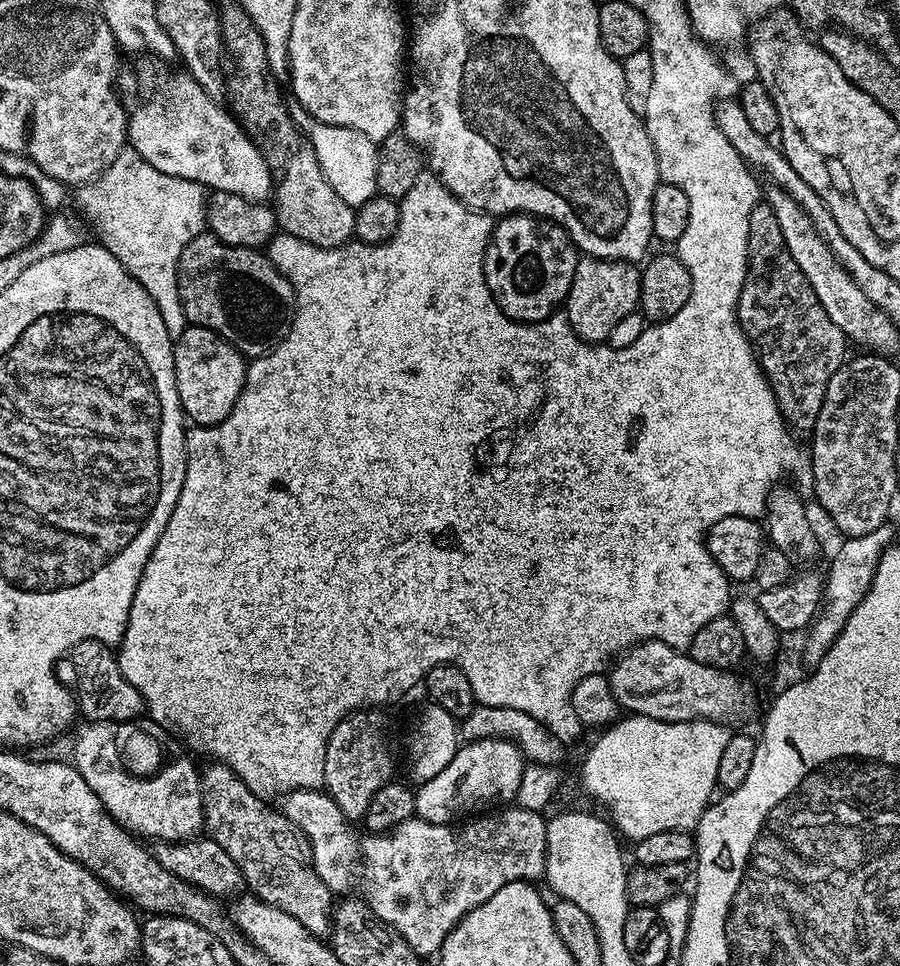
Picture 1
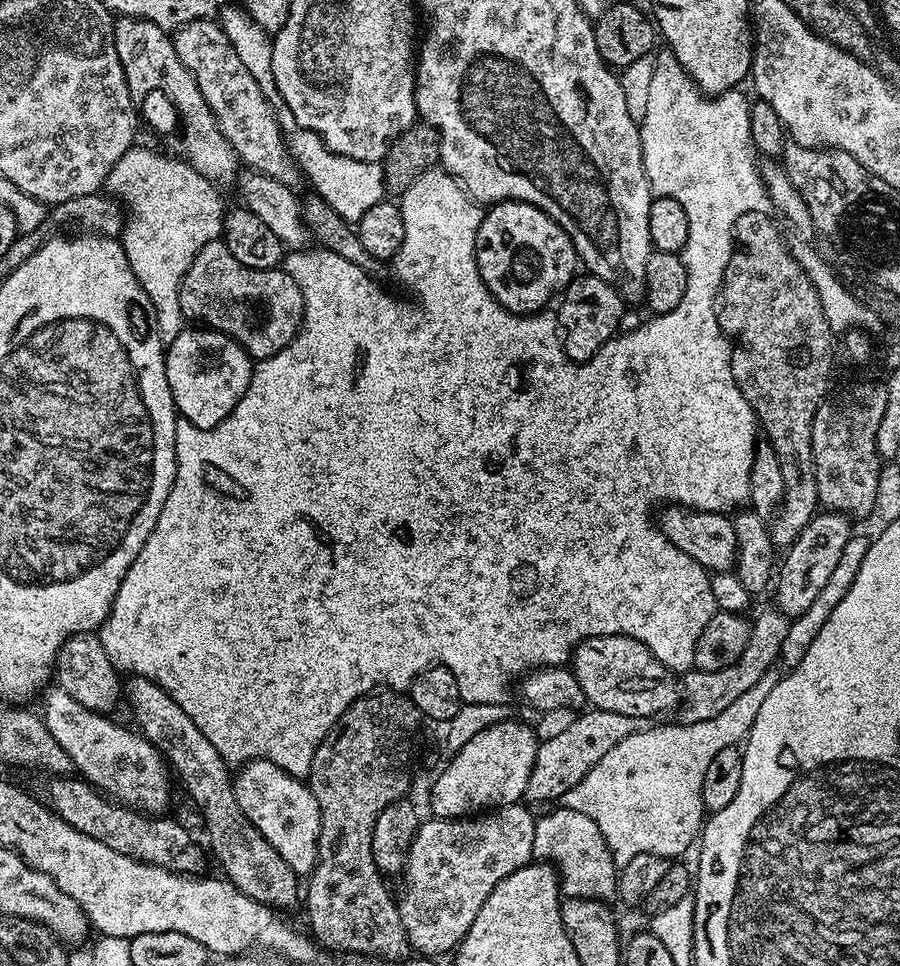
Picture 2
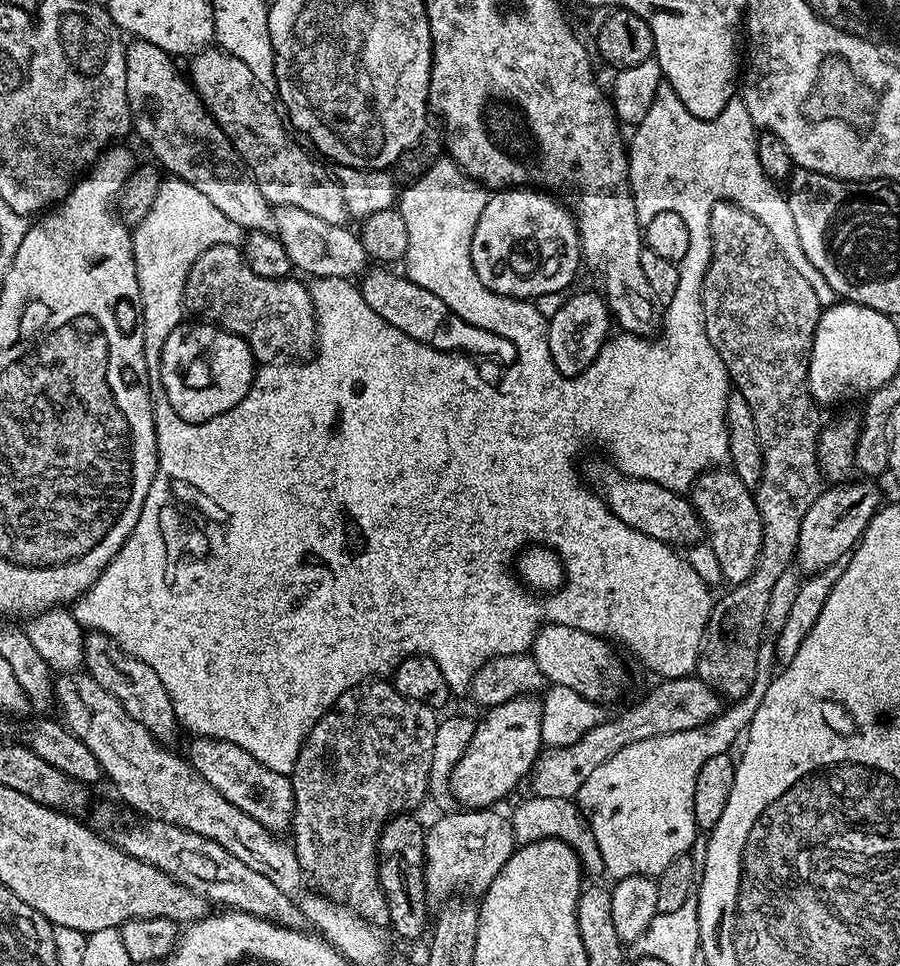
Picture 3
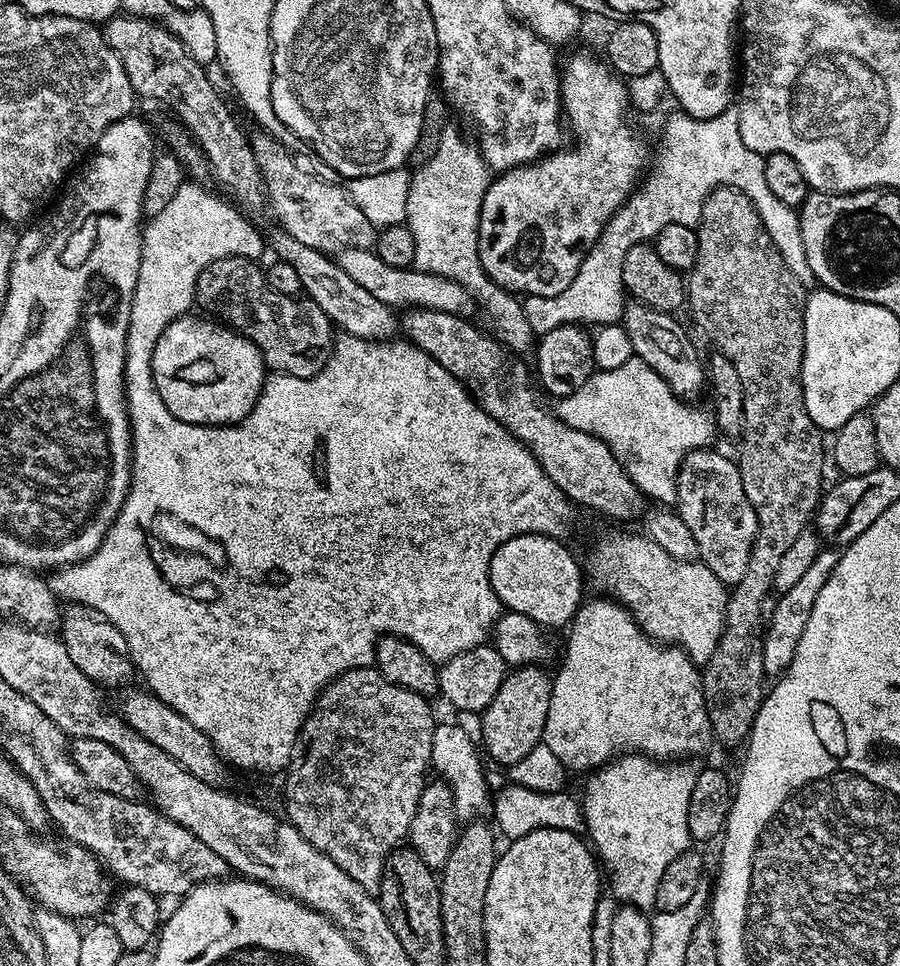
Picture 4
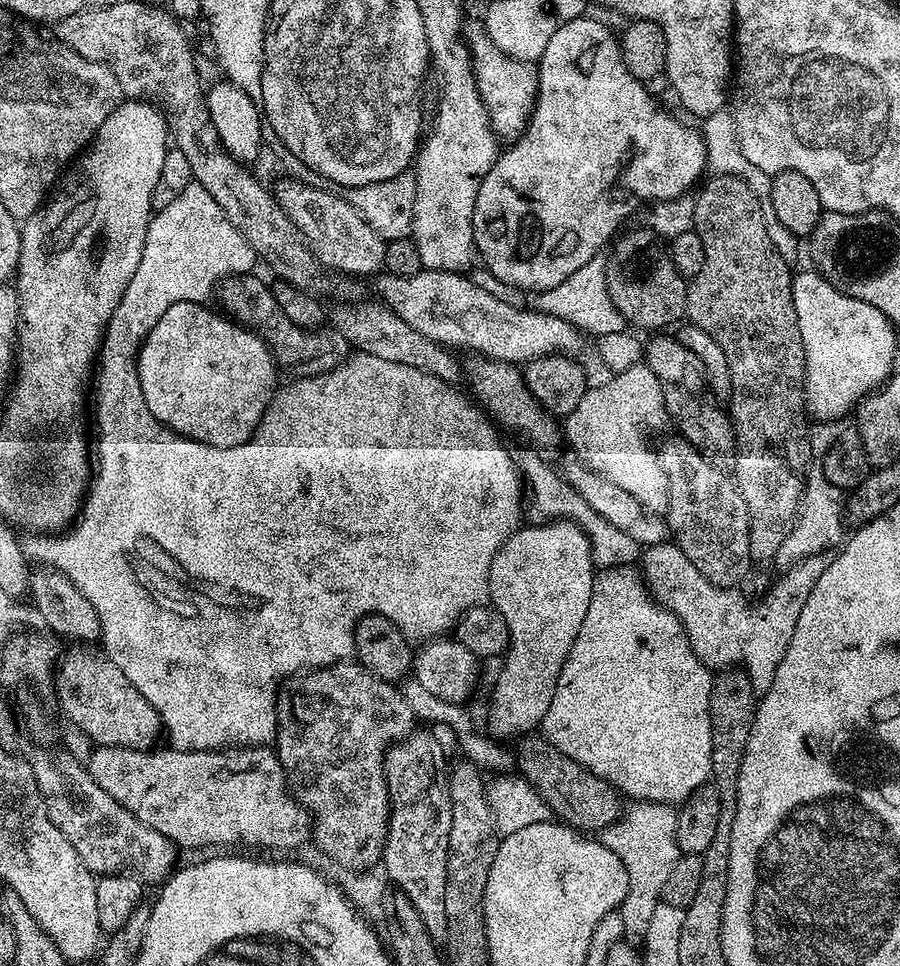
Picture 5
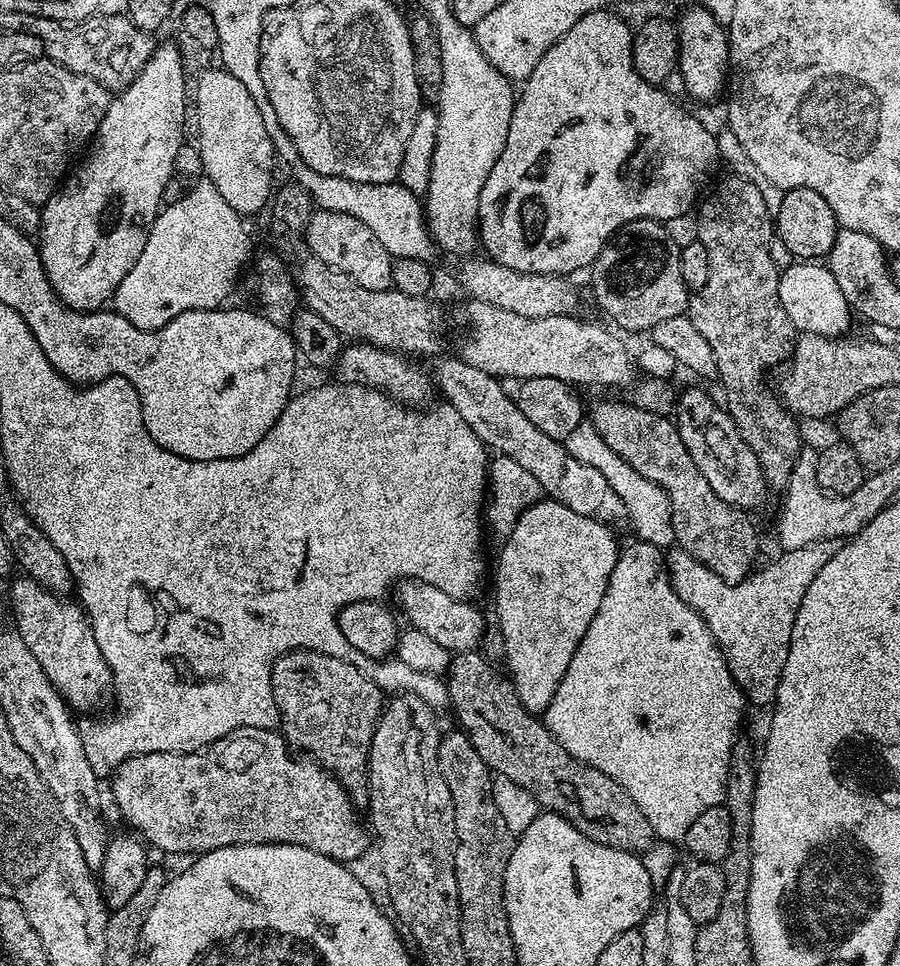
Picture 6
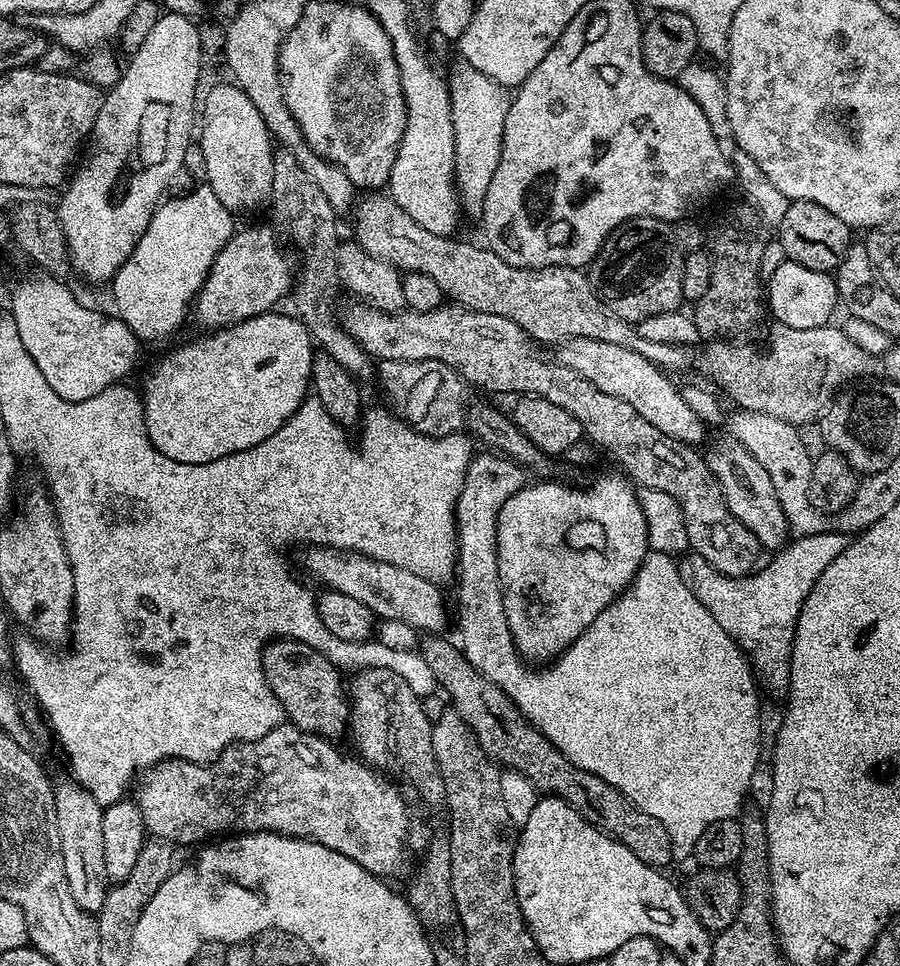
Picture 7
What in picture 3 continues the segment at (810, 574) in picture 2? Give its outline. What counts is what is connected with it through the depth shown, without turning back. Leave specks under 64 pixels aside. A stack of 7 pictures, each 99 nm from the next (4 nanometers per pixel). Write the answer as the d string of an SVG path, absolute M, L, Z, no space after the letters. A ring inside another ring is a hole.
M853 482L837 483L828 486L821 491L818 498L814 498L814 506L806 510L806 518L802 518L802 530L798 530L798 546L796 547L795 567L804 574L815 574L826 570L832 563L837 562L841 556L851 553L852 549L860 542L866 526L872 521L882 507L882 495L875 483L860 482L864 484L852 484Z

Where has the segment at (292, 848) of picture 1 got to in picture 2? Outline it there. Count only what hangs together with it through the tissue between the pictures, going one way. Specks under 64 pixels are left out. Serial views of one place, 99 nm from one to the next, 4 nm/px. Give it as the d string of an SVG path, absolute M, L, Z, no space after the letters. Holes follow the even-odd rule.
M129 675L122 684L122 696L132 707L132 716L136 719L135 727L143 732L146 739L163 754L171 771L184 783L188 796L194 803L200 804L204 815L204 824L208 827L208 836L212 839L212 848L224 867L223 875L242 894L254 898L260 904L284 907L296 900L296 880L298 873L290 867L262 838L257 828L249 824L248 819L236 804L232 789L233 773L228 761L223 760L214 750L214 742L194 726L194 718L170 698L162 686L150 682L150 678Z

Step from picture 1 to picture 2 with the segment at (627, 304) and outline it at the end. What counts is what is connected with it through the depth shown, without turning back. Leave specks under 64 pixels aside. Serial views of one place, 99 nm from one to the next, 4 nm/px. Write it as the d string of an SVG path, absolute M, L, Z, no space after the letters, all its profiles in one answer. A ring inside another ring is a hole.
M591 274L577 275L564 289L562 299L558 319L566 354L577 362L592 360L601 346L617 335L619 328L616 327L624 316L626 301L602 278Z

